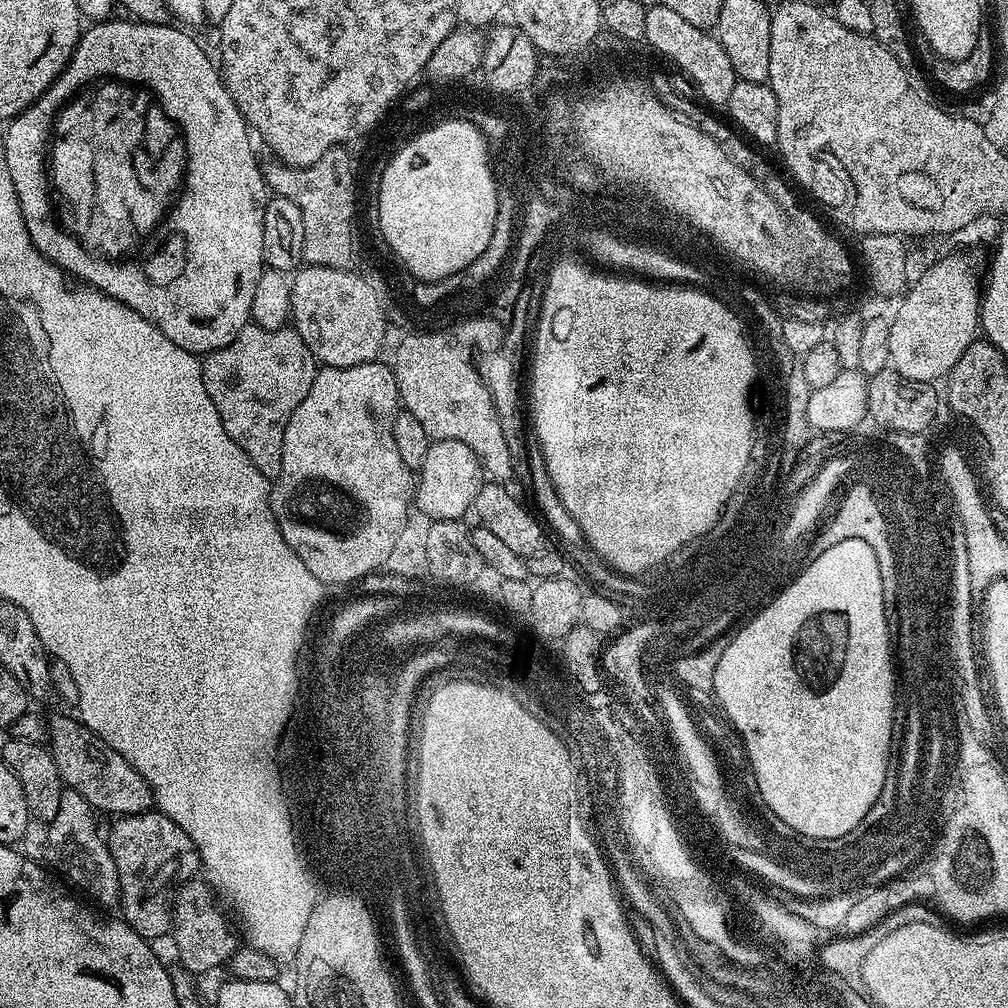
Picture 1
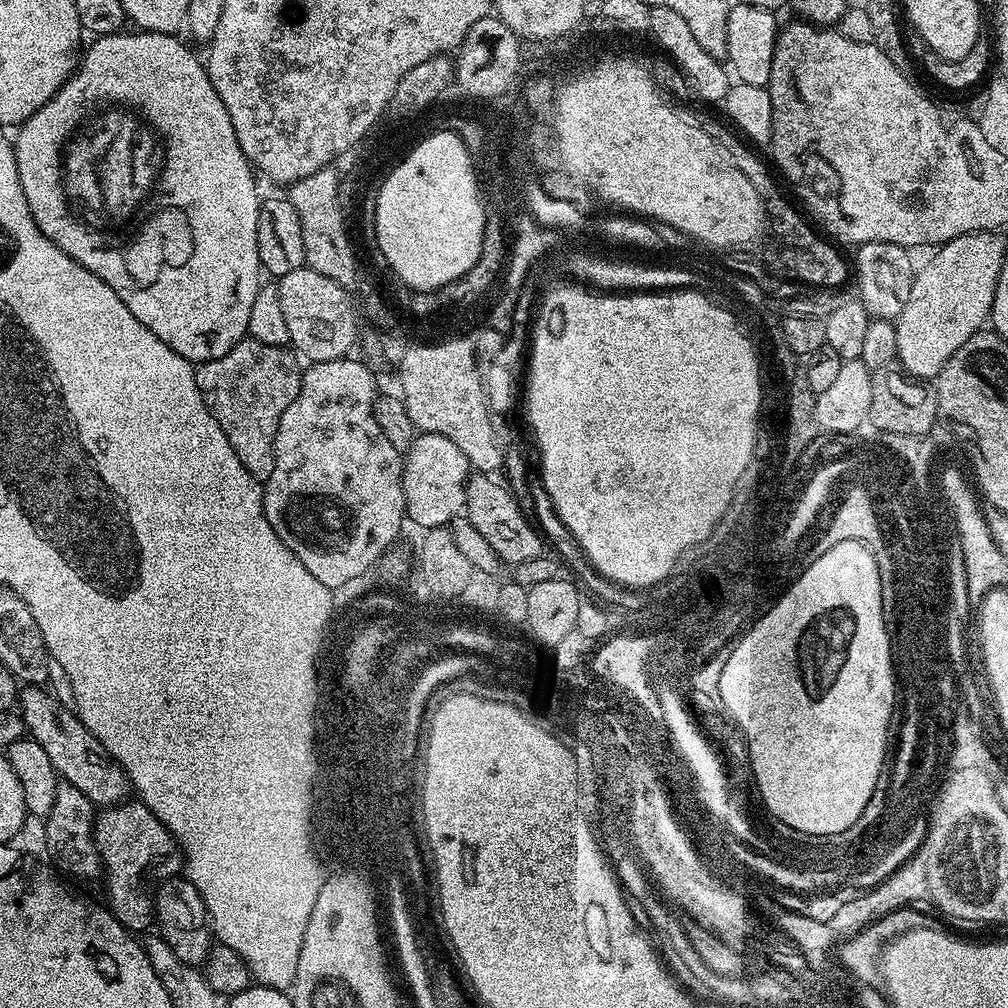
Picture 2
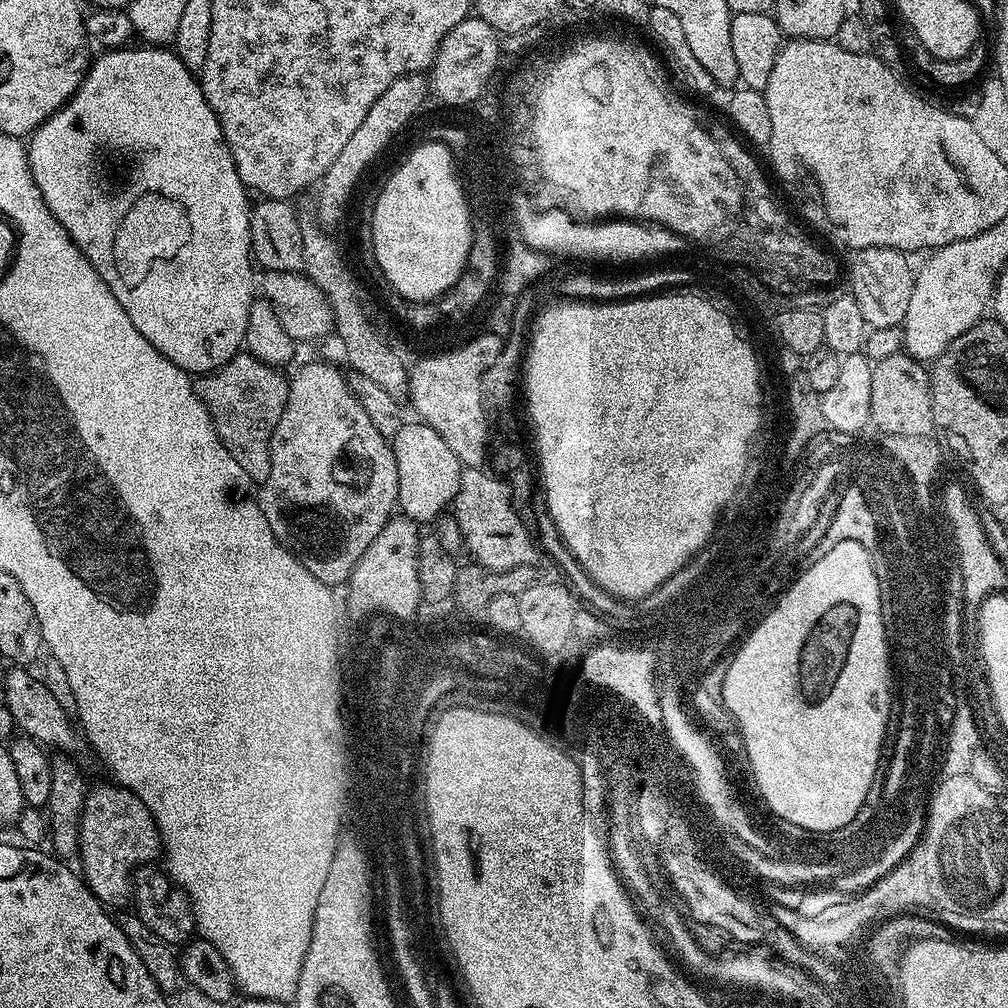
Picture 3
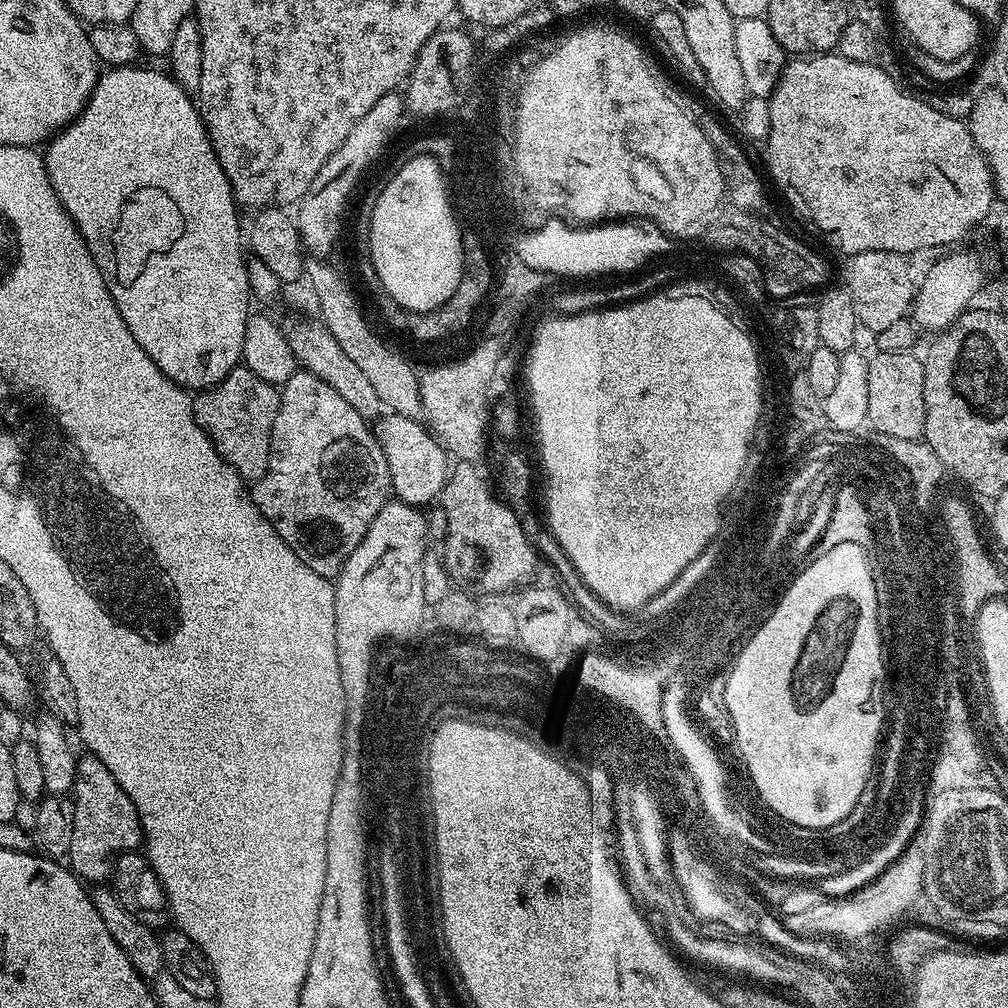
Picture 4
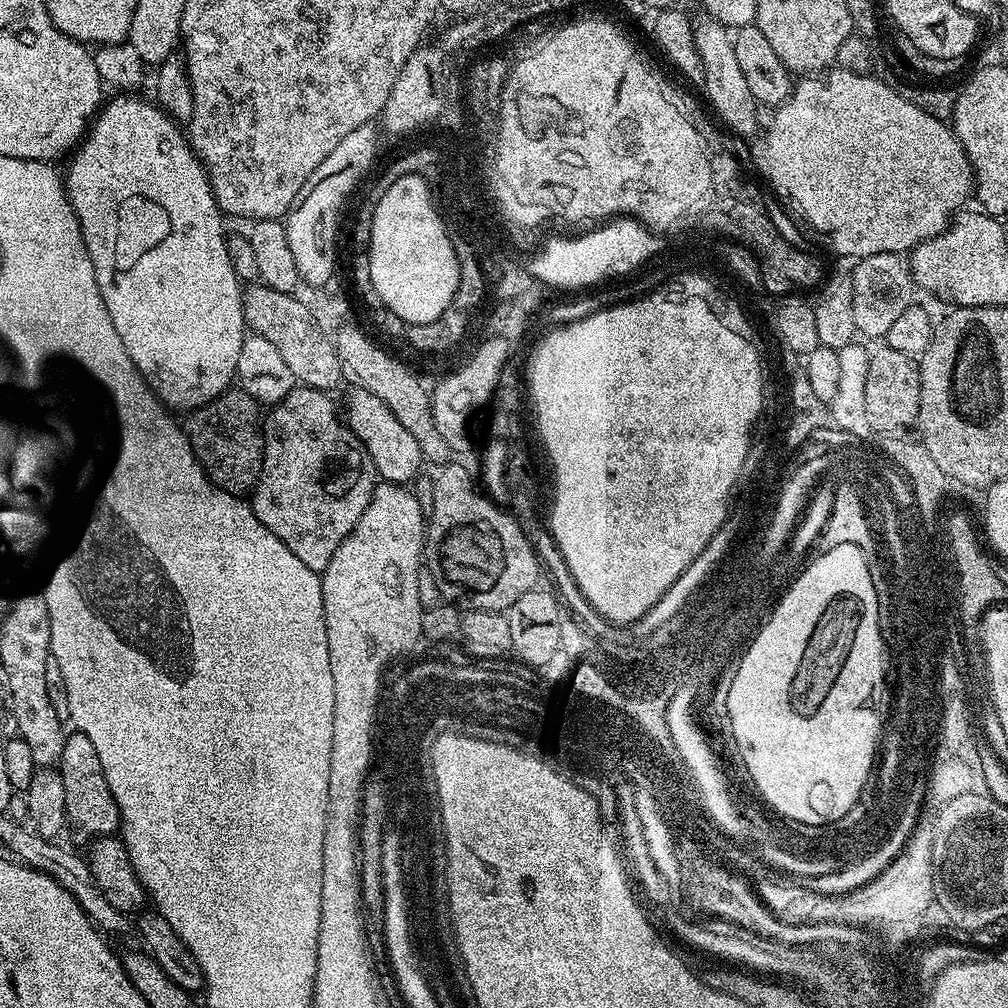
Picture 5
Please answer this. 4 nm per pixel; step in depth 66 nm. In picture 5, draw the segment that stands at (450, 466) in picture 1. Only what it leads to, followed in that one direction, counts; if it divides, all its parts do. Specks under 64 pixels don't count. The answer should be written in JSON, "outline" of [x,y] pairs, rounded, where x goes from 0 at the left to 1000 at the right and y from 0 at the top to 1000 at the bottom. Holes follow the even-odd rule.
{"outline":[[[354,384],[354,389],[345,397],[345,409],[343,405],[343,420],[349,426],[349,430],[363,442],[367,454],[371,458],[376,475],[387,480],[408,481],[418,471],[417,460],[422,459],[419,446],[415,442],[411,431],[391,415],[387,403],[379,399],[370,389],[364,385]]]}

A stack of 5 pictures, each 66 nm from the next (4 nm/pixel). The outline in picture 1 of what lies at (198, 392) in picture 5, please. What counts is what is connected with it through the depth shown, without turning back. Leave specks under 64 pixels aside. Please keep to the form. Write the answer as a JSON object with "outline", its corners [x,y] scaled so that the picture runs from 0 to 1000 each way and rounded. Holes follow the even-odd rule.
{"outline":[[[130,18],[115,19],[103,19],[87,26],[89,28],[84,27],[60,76],[26,110],[13,115],[5,126],[9,127],[4,131],[2,150],[6,153],[10,181],[14,181],[14,188],[18,192],[26,228],[36,247],[46,257],[86,285],[105,290],[114,298],[130,304],[137,313],[157,323],[157,327],[161,327],[173,343],[181,343],[181,347],[195,351],[214,349],[220,343],[228,343],[228,339],[236,335],[250,315],[252,284],[256,284],[256,276],[264,265],[260,224],[262,203],[268,197],[268,188],[262,181],[259,160],[254,160],[254,151],[250,148],[251,136],[242,114],[226,91],[211,57],[209,60],[202,53],[201,46],[190,37],[193,35],[179,26],[170,28],[167,22],[143,24]]]}

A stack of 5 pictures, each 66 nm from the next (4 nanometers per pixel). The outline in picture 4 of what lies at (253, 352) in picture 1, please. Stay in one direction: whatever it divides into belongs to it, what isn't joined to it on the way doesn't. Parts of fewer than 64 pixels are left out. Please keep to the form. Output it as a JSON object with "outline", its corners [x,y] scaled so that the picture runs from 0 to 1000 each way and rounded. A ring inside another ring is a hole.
{"outline":[[[235,363],[211,385],[195,388],[190,407],[198,426],[210,437],[214,449],[223,458],[235,460],[235,470],[241,472],[243,477],[253,478],[262,473],[262,467],[266,464],[268,435],[277,402],[275,382],[256,375],[256,371],[252,371],[247,365]]]}

